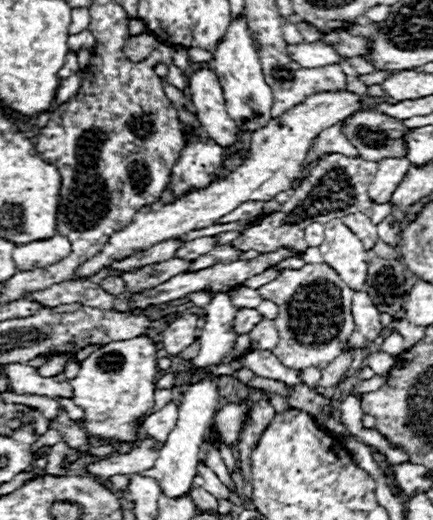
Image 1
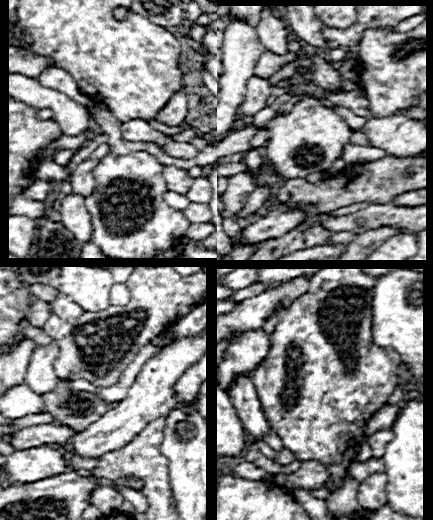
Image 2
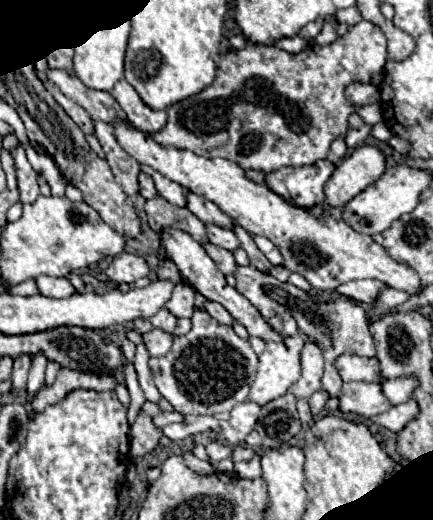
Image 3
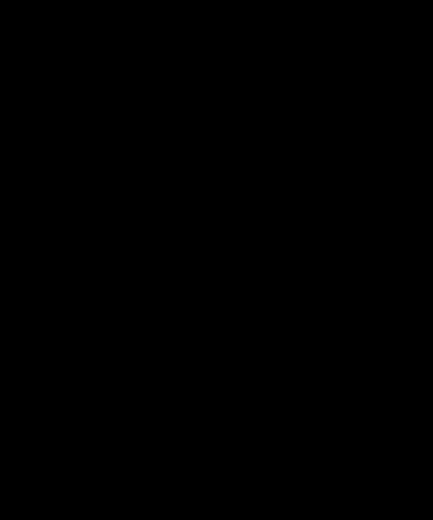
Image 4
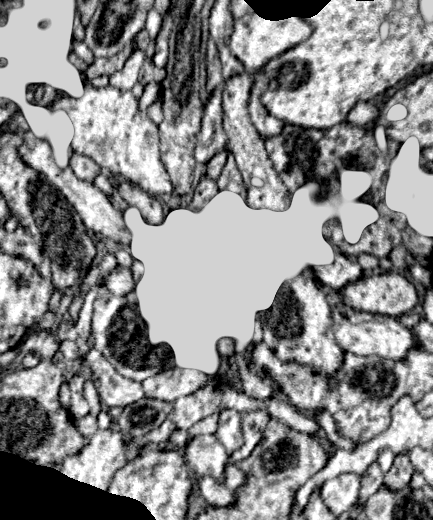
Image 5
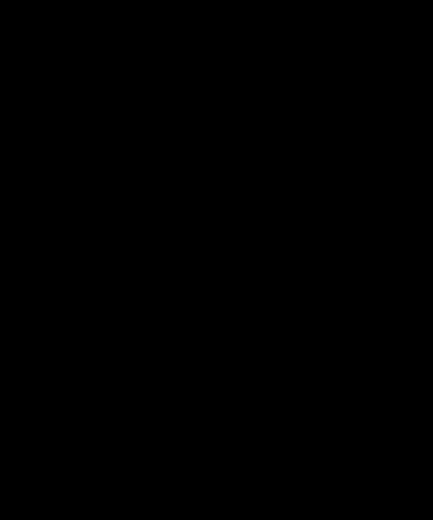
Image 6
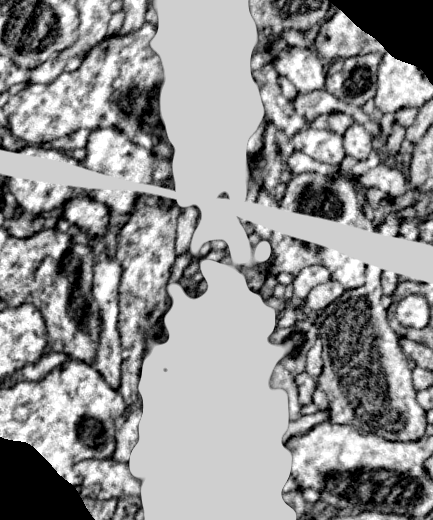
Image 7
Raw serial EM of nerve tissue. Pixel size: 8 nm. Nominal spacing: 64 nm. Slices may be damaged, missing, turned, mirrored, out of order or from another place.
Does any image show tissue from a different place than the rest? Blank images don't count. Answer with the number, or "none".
none

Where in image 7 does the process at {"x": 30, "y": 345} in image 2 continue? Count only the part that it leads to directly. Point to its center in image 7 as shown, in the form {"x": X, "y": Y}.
{"x": 306, "y": 70}

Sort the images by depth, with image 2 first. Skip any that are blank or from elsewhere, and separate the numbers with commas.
2, 1, 3, 5, 7

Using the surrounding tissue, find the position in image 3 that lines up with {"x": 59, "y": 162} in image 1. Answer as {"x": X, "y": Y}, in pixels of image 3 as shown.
{"x": 220, "y": 74}

